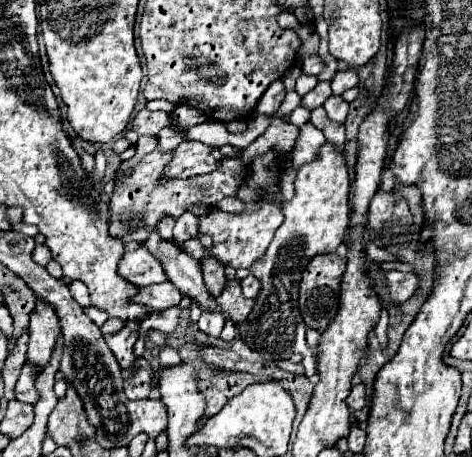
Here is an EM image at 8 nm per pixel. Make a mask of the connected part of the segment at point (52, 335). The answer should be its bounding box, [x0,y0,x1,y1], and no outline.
[28,299,60,371]

